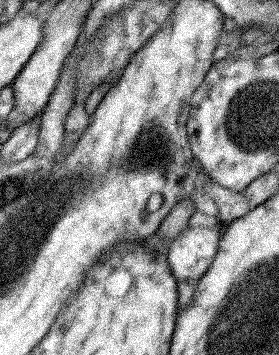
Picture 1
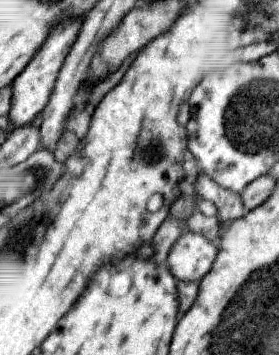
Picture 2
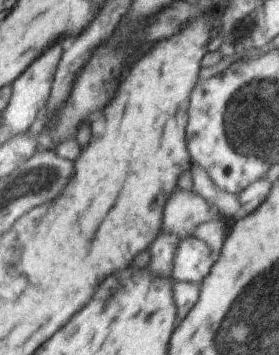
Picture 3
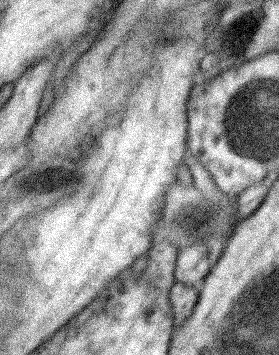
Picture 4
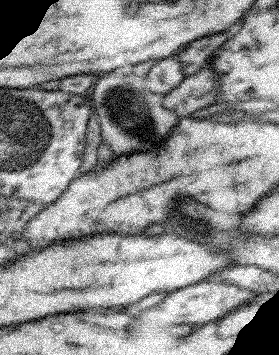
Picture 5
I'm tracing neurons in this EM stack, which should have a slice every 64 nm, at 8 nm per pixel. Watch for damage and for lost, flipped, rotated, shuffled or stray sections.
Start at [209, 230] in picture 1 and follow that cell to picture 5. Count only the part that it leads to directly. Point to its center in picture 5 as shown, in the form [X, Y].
[164, 76]

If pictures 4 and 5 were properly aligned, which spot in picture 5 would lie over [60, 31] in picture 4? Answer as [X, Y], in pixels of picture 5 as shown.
[98, 339]

